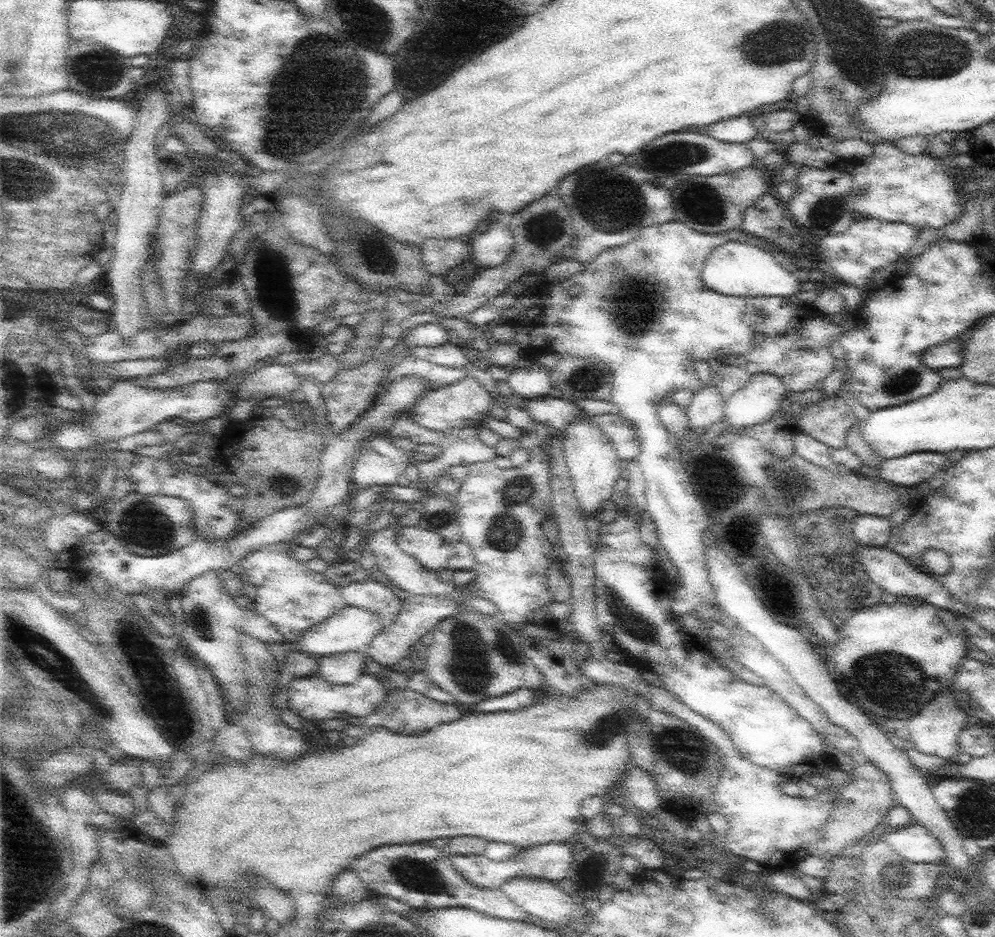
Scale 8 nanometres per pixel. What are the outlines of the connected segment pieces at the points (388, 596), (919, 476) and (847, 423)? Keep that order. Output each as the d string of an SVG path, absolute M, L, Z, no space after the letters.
M372 578L352 582L344 586L341 591L348 606L374 610L380 616L380 620L383 620L385 629L394 625L396 616L400 614L399 610L403 606L400 598L388 585L376 582Z
M921 452L885 460L879 473L886 483L902 484L912 491L915 485L931 479L947 466L944 453Z
M827 396L825 399L802 406L802 412L796 414L796 423L802 432L812 438L840 450L847 446L847 436L852 426L860 420L843 396Z

